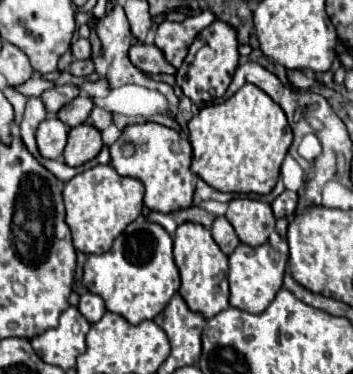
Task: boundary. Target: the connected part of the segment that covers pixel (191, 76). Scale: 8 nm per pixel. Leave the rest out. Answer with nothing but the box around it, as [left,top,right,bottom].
[176,20,238,104]

